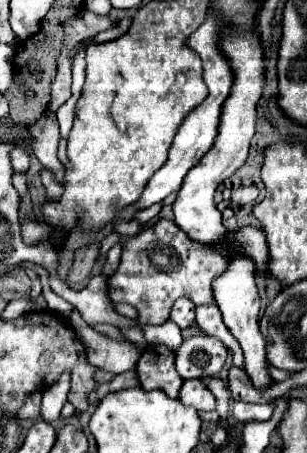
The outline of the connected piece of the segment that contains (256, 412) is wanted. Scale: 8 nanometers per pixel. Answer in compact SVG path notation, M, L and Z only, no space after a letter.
M235 401L231 415L237 423L251 423L251 421L269 421L273 415L273 405L271 403L243 403L243 401Z

